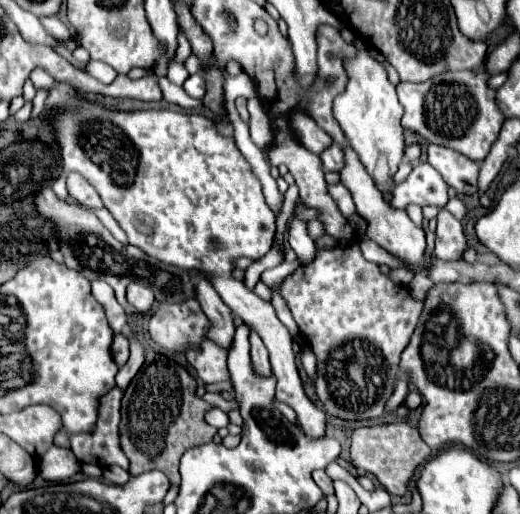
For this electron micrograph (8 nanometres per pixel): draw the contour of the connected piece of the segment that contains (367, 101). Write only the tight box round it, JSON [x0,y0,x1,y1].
[333,48,405,192]

